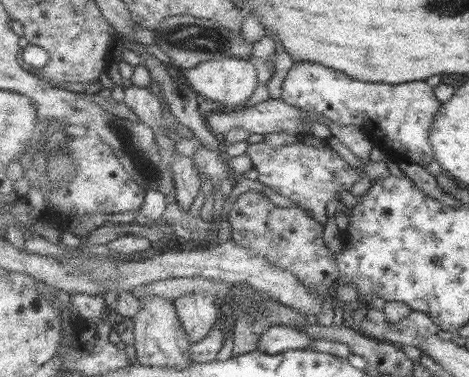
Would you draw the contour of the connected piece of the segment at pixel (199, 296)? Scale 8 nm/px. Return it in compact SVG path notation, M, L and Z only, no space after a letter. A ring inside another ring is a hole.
M193 293L175 299L177 314L191 342L199 342L222 318L222 305L205 293Z

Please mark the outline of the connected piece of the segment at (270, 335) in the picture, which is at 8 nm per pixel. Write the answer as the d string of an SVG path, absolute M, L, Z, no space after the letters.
M273 323L267 331L260 335L256 350L272 355L281 354L286 350L307 350L313 340L314 338L309 334L295 327Z

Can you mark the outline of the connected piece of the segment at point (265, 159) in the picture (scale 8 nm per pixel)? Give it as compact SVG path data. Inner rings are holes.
M260 139L246 149L246 154L252 159L253 167L259 172L261 183L290 198L305 211L309 210L312 218L323 225L327 222L329 200L333 197L339 198L341 190L349 190L362 177L362 173L352 168L349 162L345 162L329 146L315 148L315 146L295 142L281 148L273 148L264 139Z

